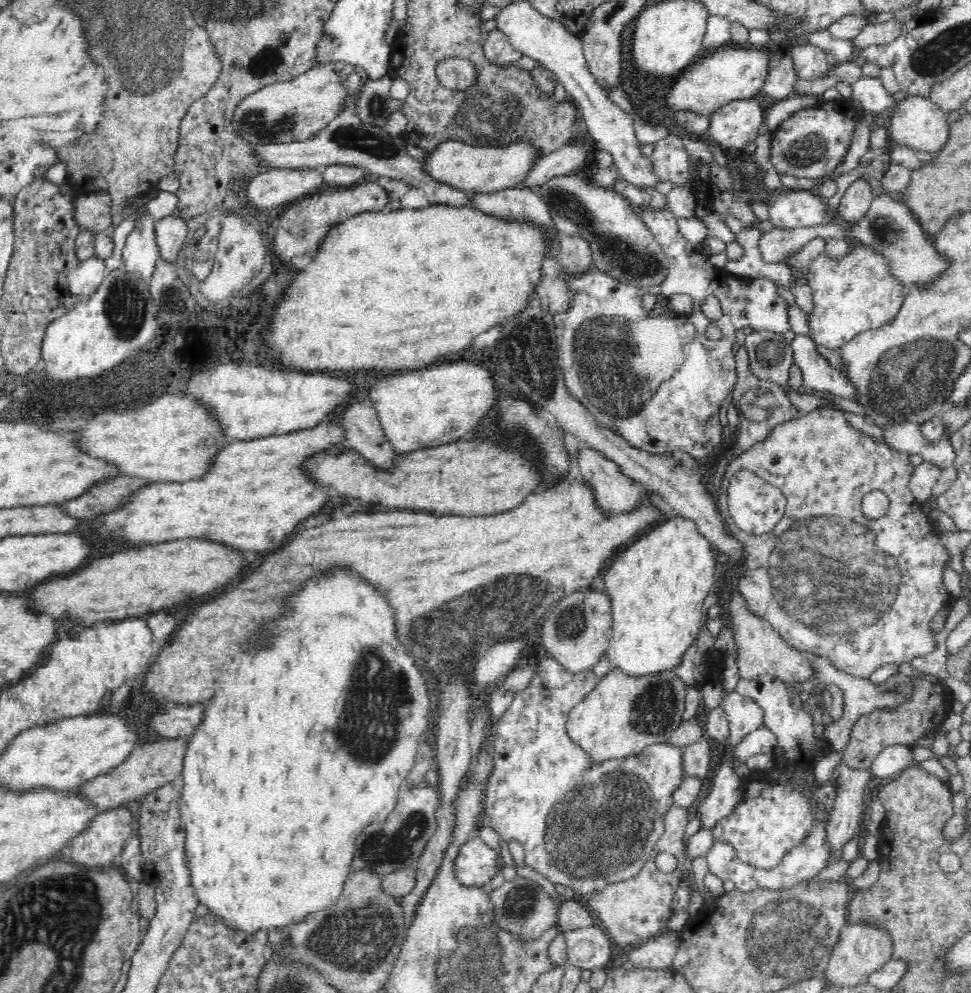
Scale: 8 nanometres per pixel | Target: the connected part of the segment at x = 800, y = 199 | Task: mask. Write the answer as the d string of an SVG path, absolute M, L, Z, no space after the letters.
M781 191L781 195L769 207L769 219L773 224L794 228L810 224L830 222L825 201L810 191Z

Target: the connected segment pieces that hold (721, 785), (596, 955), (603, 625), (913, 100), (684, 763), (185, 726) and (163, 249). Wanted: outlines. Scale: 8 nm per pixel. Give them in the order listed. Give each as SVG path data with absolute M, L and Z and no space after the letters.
M729 762L723 763L718 768L710 791L693 807L704 830L712 830L717 822L726 818L726 815L730 814L732 808L738 804L738 798L741 797L741 778L735 775L729 765L731 765Z
M599 925L560 932L566 941L566 966L592 971L609 960L613 944Z
M587 588L573 592L561 598L546 612L542 626L538 627L537 642L542 644L542 648L549 654L549 658L556 660L560 667L568 674L577 675L585 671L590 671L600 662L602 654L605 654L613 638L614 628L611 608L611 598L604 590L602 592L596 592Z
M903 94L902 98L891 108L893 110L888 111L890 123L886 128L887 134L894 140L894 143L909 146L915 150L924 150L931 154L943 148L949 134L948 114L930 98Z
M703 736L694 744L682 748L680 760L682 780L686 777L702 780L708 774L710 764L710 740Z
M207 703L170 705L165 713L154 715L149 726L159 736L192 735L204 718Z
M166 216L154 222L154 239L159 260L174 264L178 252L186 243L187 226L183 216Z

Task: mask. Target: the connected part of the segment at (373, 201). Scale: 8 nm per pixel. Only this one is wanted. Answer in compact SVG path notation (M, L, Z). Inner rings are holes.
M368 181L365 183L355 184L347 187L347 190L344 188L343 190L336 189L328 190L328 192L324 191L324 194L312 193L311 197L306 197L304 200L293 204L289 209L287 208L281 216L276 217L278 226L276 226L276 242L274 242L274 246L276 246L278 254L282 254L282 260L284 260L284 262L289 262L289 267L291 267L290 258L293 255L303 254L310 250L314 250L316 244L318 244L318 242L323 238L323 235L326 234L326 230L330 228L330 224L342 222L344 218L348 218L348 216L360 212L366 212L366 210L385 210L386 204L390 202L392 197L392 194L386 189L386 187L382 186L379 181Z

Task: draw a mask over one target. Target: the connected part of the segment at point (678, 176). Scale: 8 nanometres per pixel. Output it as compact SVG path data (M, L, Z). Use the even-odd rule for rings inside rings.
M669 134L655 143L651 159L661 180L671 181L674 186L686 180L688 176L688 169L686 169L688 157L682 138Z

